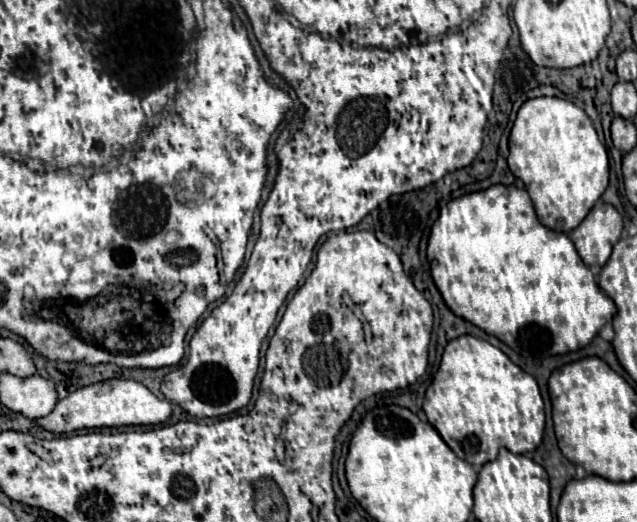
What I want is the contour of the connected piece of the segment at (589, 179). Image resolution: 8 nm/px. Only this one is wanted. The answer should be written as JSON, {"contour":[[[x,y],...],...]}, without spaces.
{"contour":[[[542,96],[542,98],[526,100],[520,106],[512,132],[510,132],[508,166],[510,166],[512,174],[524,182],[540,222],[546,228],[564,232],[564,234],[574,230],[586,218],[586,214],[592,210],[592,206],[600,200],[600,196],[608,188],[610,166],[608,166],[608,152],[606,152],[604,144],[598,140],[598,134],[590,122],[590,118],[586,116],[586,112],[562,98]]]}

